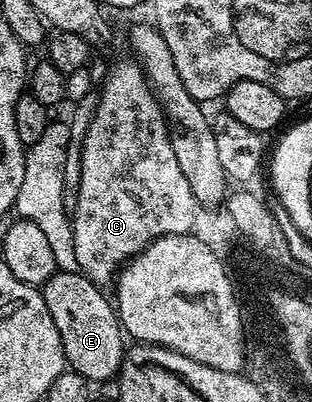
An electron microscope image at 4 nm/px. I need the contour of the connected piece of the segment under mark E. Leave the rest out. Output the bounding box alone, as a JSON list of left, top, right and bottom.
[40,272,124,382]

